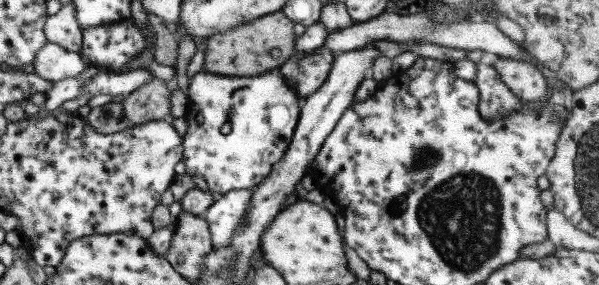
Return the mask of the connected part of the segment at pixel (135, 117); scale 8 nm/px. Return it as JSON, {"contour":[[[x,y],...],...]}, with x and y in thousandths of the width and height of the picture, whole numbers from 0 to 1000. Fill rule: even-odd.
{"contour":[[[255,270],[210,333],[202,365],[205,365],[205,404],[215,421],[215,439],[282,418],[285,319],[279,312],[275,288],[275,281]]]}

